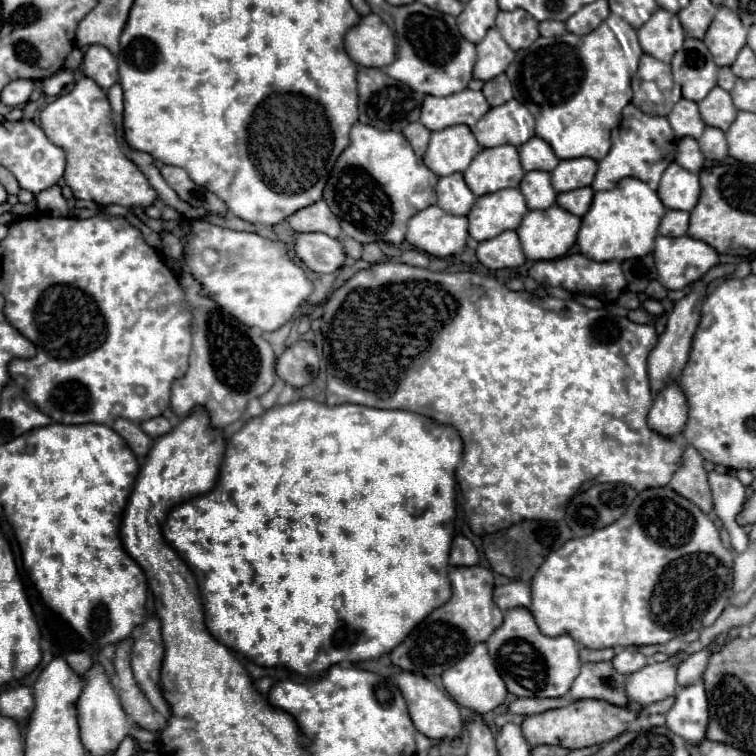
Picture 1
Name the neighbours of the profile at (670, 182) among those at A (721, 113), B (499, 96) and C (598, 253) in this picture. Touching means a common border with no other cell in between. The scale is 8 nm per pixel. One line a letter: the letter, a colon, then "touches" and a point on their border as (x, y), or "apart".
A: apart
B: apart
C: touches (661, 200)

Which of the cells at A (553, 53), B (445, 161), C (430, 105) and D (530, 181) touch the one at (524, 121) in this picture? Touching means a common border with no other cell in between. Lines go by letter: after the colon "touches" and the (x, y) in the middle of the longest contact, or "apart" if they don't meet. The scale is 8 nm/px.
A: touches (534, 123)
B: touches (475, 139)
C: touches (481, 117)
D: apart

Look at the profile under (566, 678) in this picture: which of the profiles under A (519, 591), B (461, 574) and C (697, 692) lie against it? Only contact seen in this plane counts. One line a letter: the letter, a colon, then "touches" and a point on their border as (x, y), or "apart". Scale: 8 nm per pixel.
A: touches (515, 607)
B: touches (497, 627)
C: apart

